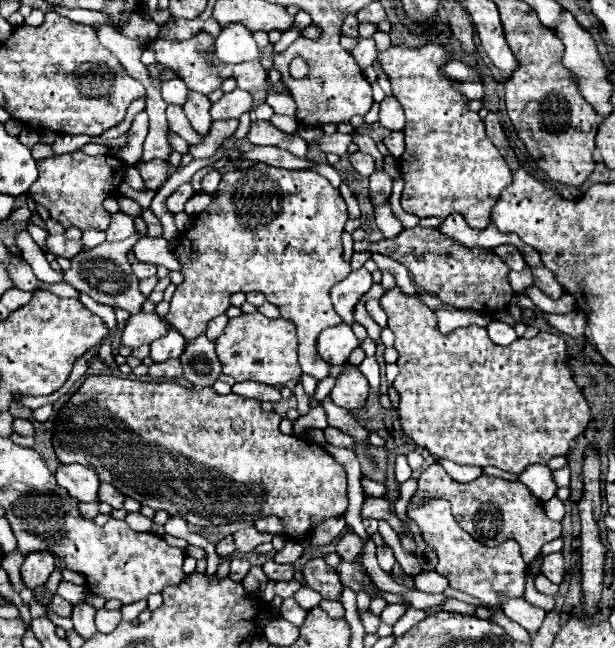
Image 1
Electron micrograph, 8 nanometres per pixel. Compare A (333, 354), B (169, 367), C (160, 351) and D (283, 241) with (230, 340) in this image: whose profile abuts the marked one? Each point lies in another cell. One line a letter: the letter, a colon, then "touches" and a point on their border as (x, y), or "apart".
A: apart
B: apart
C: apart
D: touches (297, 341)

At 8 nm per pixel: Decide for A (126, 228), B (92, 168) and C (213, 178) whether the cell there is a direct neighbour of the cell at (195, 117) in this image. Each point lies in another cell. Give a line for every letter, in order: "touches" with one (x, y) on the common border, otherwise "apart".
A: apart
B: apart
C: apart

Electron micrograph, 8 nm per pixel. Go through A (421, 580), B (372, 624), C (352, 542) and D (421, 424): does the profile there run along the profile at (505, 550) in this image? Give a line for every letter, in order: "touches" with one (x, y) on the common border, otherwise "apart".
A: touches (443, 575)
B: apart
C: apart
D: apart

